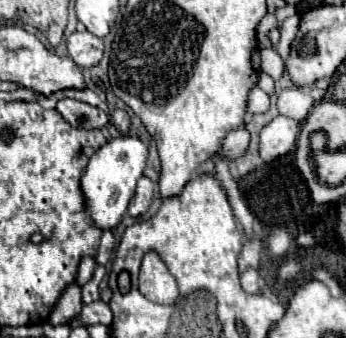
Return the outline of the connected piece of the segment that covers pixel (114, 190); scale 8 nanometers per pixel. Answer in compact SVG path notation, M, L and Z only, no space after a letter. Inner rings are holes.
M118 137L110 139L104 147L100 147L88 161L88 167L80 179L80 189L84 195L84 209L90 215L92 223L102 229L110 231L120 225L128 203L134 195L136 181L140 179L148 159L146 145L136 137Z

